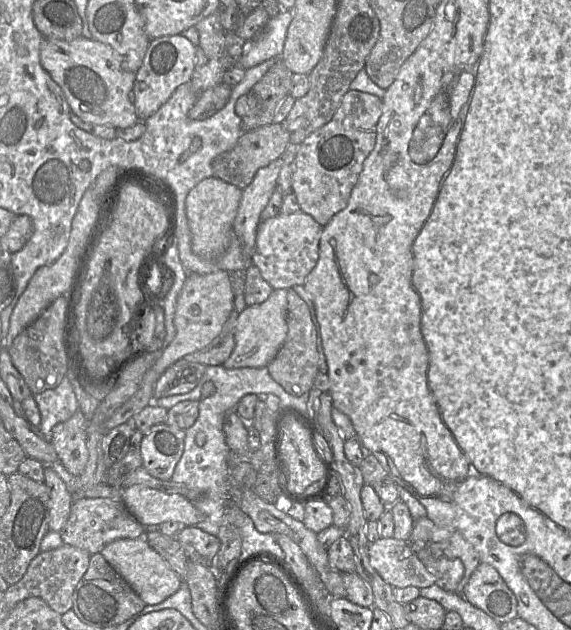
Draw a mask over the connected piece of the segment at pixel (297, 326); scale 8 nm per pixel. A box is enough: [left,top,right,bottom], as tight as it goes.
[267,289,319,396]

